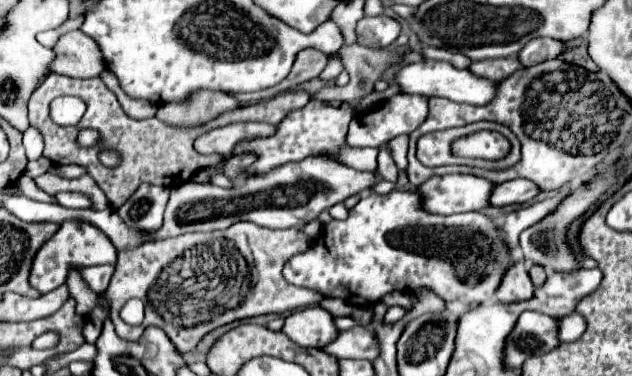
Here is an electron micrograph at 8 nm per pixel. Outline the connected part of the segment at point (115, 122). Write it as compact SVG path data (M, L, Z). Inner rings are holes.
M53 74L47 76L45 82L33 92L31 102L29 102L29 120L33 126L37 126L37 130L41 132L43 140L45 140L45 156L53 162L53 164L79 164L85 166L89 170L89 176L95 178L95 182L99 184L99 188L105 192L105 196L109 198L111 204L115 204L115 208L123 206L129 196L139 188L139 184L147 182L147 184L161 184L161 186L175 186L175 184L183 184L187 182L197 170L215 166L219 162L221 156L203 156L199 152L195 152L193 142L197 136L231 124L231 122L247 122L247 120L255 120L255 122L267 122L267 124L279 124L285 114L289 110L295 108L303 108L311 98L311 92L307 90L289 90L283 92L279 96L273 96L269 100L251 104L251 106L239 106L235 110L223 112L217 118L201 124L201 126L193 126L193 128L181 128L181 126L171 126L165 124L157 118L149 118L149 120L133 120L129 118L123 108L117 102L117 96L101 82L101 78L87 78L87 80L79 80L79 78L69 78L69 76L61 76L61 74ZM57 96L77 96L87 104L87 112L83 114L83 118L79 120L77 126L59 126L51 120L49 116L49 104L53 98ZM83 128L93 128L99 132L101 140L89 148L83 148L77 144L77 134ZM105 148L115 148L121 152L123 162L117 168L107 168L99 162L97 154Z

